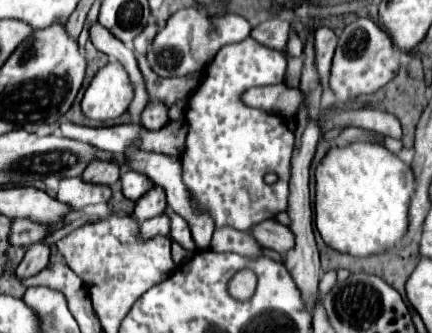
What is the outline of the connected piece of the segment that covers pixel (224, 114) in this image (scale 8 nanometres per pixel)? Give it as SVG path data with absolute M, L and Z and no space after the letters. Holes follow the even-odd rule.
M245 38L237 44L223 46L213 64L209 66L207 74L203 76L199 88L189 98L189 108L185 118L189 122L185 152L183 152L183 182L193 194L195 206L199 210L207 210L215 220L215 226L233 226L237 230L249 232L251 226L273 218L277 212L287 212L287 196L289 196L289 162L293 154L295 136L285 126L279 116L261 112L257 108L249 108L243 104L241 94L251 86L263 84L281 84L283 74L287 68L285 54L279 50L271 50L253 38ZM265 174L277 174L275 184L265 184Z

